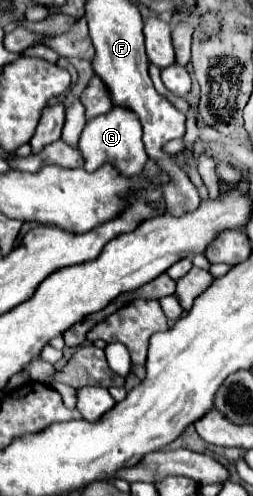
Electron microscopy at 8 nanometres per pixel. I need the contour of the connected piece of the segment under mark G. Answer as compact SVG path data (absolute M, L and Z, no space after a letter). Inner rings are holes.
M118 105L112 111L108 111L108 115L98 115L96 119L86 121L84 131L80 133L78 149L82 151L82 155L86 159L86 163L84 163L86 171L96 171L100 165L110 161L126 177L140 175L140 171L144 169L144 163L148 159L148 155L144 151L144 143L142 143L140 119L136 117L136 113L132 109L118 107Z

